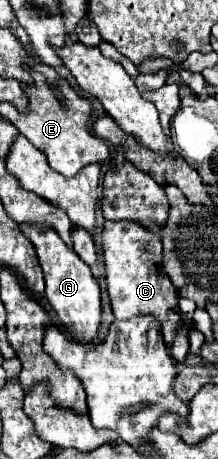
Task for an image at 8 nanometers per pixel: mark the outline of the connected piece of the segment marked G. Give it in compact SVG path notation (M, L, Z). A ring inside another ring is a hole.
M21 223L21 233L31 239L35 251L39 255L39 263L45 273L45 295L57 313L63 327L79 341L91 341L97 335L99 321L101 321L101 297L99 297L99 283L93 277L91 269L79 259L79 255L69 249L63 239L51 227L41 227L35 223Z

